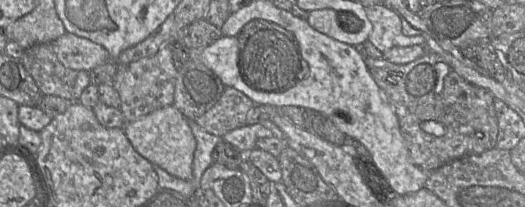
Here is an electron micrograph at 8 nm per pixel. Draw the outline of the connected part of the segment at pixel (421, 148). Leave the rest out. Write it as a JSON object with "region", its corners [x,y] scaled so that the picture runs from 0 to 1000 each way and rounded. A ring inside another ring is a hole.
{"region":[[[691,213],[674,227],[690,261],[707,367],[758,565],[783,787],[823,831],[863,773],[945,710],[941,464],[890,396],[832,256],[815,242],[790,295],[762,314],[699,271]]]}

